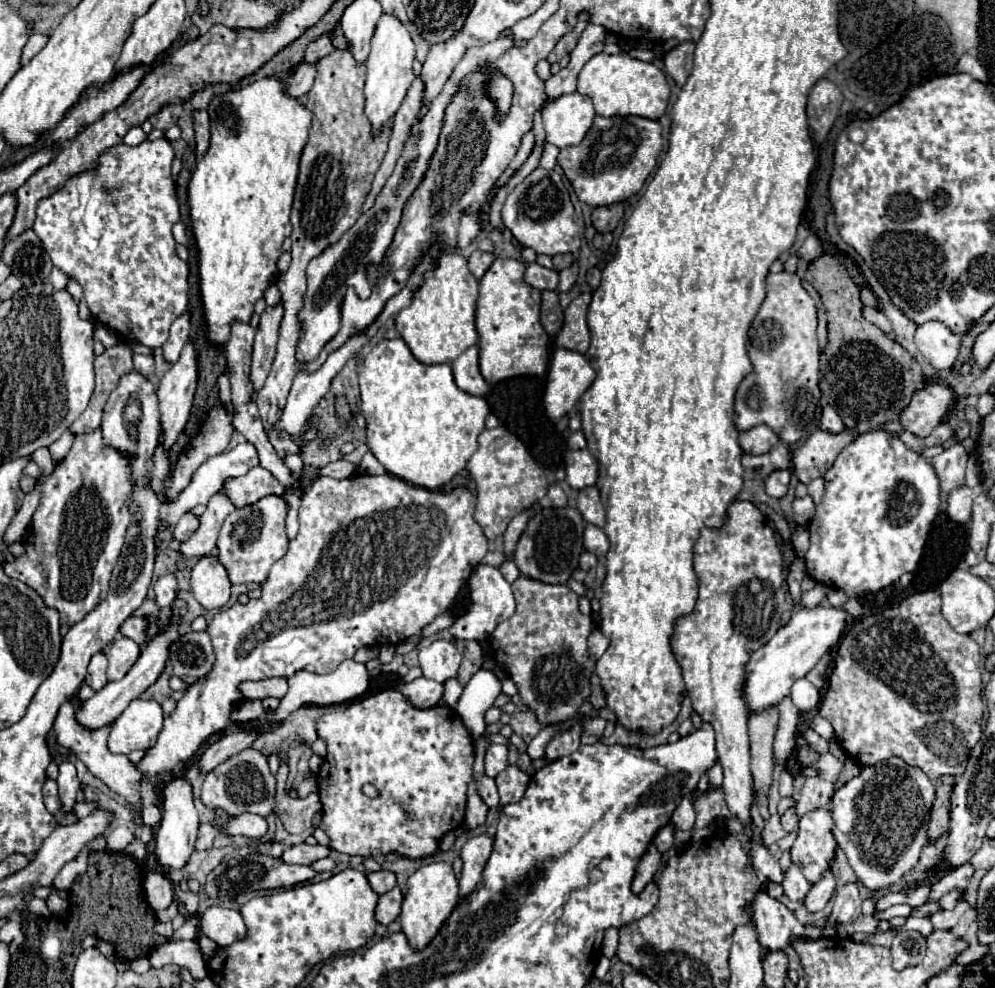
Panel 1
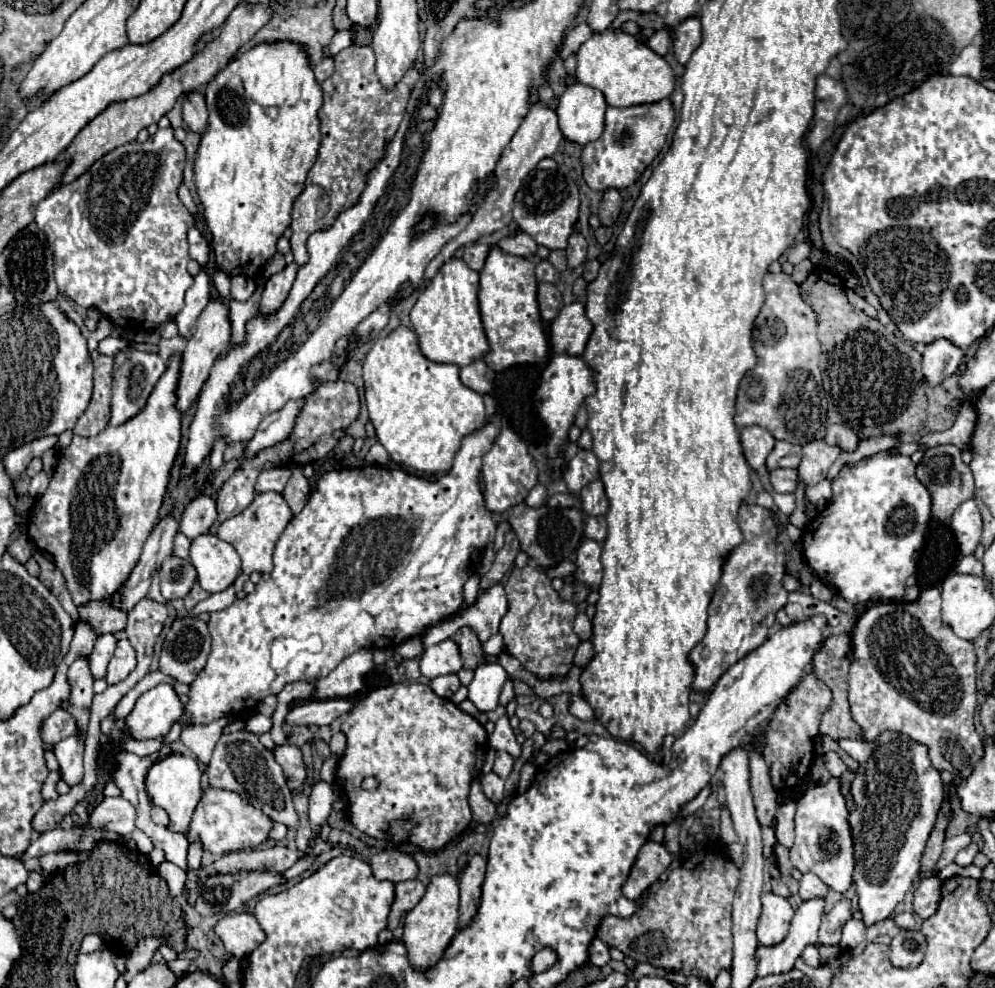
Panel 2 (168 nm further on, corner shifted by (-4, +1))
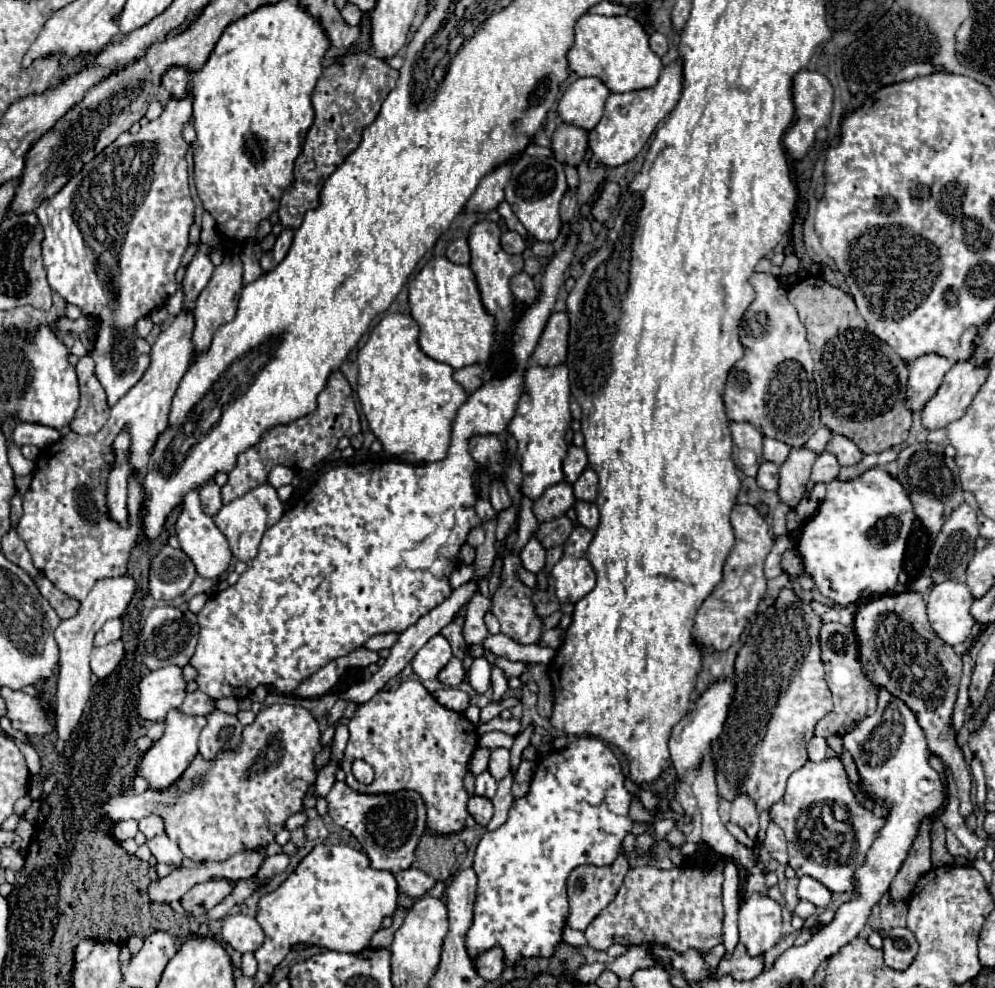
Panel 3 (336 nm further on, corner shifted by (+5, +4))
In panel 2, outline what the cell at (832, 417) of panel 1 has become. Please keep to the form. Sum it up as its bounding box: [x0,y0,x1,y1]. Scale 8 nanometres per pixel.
[825,425,859,451]

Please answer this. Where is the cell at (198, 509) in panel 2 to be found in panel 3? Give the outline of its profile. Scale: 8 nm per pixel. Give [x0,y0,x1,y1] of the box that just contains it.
[200,482,222,516]

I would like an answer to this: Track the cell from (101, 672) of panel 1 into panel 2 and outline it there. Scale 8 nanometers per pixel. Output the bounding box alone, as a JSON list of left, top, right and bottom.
[91,633,117,679]

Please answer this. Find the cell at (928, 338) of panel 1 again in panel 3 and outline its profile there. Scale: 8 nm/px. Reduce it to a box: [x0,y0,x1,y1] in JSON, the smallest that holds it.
[906,354,954,412]

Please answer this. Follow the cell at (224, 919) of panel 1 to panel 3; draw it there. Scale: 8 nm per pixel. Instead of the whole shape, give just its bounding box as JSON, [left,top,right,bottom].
[222,914,264,954]

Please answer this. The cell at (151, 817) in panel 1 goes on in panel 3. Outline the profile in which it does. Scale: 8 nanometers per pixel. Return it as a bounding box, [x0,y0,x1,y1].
[140,814,164,838]

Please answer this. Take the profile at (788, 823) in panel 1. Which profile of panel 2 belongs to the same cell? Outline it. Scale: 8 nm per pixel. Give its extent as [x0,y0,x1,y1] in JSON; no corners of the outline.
[775,803,795,849]

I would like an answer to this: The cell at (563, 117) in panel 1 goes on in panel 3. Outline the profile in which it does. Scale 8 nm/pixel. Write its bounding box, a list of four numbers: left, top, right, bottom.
[558,78,610,130]

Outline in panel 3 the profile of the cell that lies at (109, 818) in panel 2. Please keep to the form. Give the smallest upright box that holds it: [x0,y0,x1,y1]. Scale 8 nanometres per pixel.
[102,706,322,862]

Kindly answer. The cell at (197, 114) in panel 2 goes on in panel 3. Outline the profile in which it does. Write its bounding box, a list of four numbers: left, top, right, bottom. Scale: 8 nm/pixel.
[162,68,190,100]

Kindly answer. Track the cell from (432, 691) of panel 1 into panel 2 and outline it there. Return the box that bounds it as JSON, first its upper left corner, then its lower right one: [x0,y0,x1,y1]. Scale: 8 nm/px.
[431,673,461,699]

